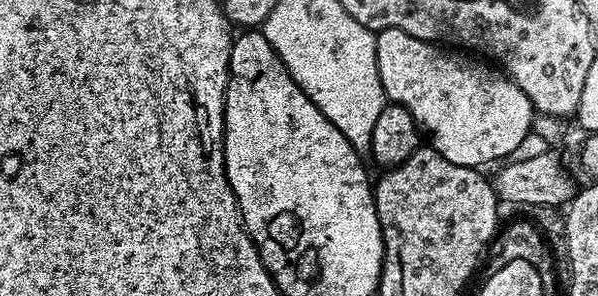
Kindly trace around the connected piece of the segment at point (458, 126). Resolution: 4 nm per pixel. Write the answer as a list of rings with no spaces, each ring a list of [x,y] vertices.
[[[388,27],[376,32],[376,36],[379,81],[385,90],[386,100],[407,108],[411,117],[415,117],[428,146],[443,153],[447,161],[455,161],[455,165],[478,169],[484,168],[484,163],[496,164],[512,156],[523,141],[523,137],[531,133],[535,112],[527,93],[523,93],[519,85],[515,85],[512,79],[498,73],[492,66],[476,67],[471,60],[464,59],[469,58],[464,54],[448,55],[445,52],[448,50],[442,49],[438,44],[428,43],[419,37],[411,37],[403,33],[403,29]]]

